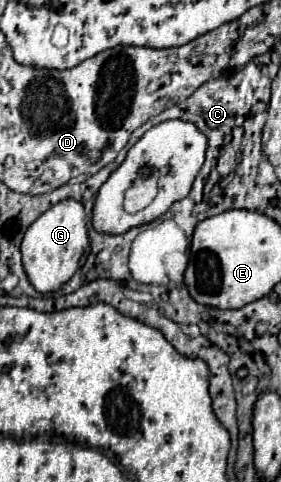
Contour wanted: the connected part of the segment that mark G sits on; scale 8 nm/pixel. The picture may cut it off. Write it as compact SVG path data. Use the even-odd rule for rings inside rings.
M70 198L54 204L28 226L20 250L24 270L32 286L38 292L56 292L80 268L82 256L90 250L84 206Z

